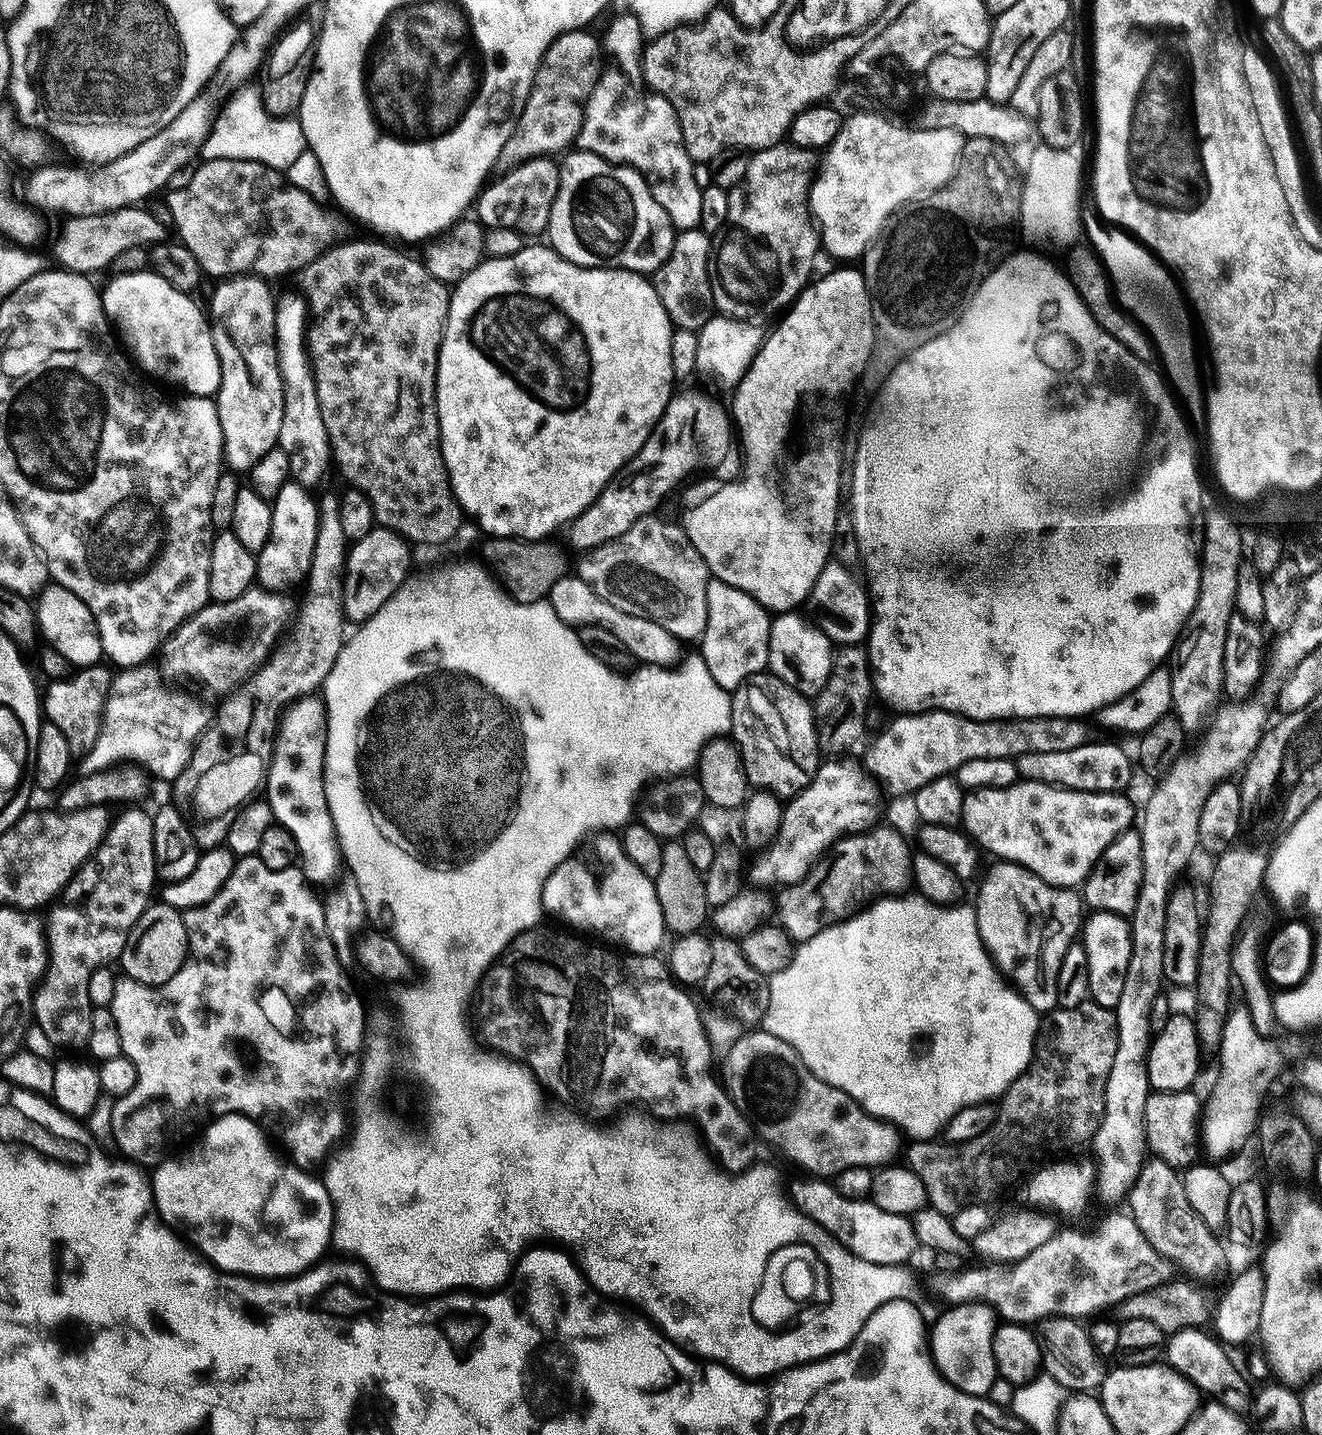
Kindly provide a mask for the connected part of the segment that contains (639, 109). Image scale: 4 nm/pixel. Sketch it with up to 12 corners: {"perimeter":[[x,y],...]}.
{"perimeter":[[624,10],[574,144],[644,175],[673,228],[702,188],[666,97],[644,83],[646,37]]}

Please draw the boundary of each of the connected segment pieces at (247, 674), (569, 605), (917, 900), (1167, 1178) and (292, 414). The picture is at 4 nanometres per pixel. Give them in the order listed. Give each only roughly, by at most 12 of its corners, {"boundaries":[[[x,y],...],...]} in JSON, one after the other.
{"boundaries":[[[291,595],[205,604],[159,649],[163,679],[219,698],[268,663]],[[565,574],[547,603],[567,624],[602,626],[641,665],[673,665],[670,630]],[[877,899],[763,1031],[912,1142],[1033,1063],[971,903]],[[1148,1158],[1126,1208],[1189,1277],[1212,1276],[1225,1245],[1194,1214],[1181,1173]],[[276,322],[284,382],[279,447],[291,479],[313,486],[330,449],[306,324]]]}

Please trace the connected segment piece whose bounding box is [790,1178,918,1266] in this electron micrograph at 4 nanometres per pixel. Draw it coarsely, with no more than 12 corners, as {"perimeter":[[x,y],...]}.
{"perimeter":[[824,1178],[792,1184],[797,1211],[846,1250],[907,1265],[918,1248],[907,1216],[851,1200]]}

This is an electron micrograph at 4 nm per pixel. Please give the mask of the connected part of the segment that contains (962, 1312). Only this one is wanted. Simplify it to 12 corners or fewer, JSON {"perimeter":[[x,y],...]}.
{"perimeter":[[953,1304],[930,1324],[944,1380],[971,1396],[998,1384],[996,1313]]}

